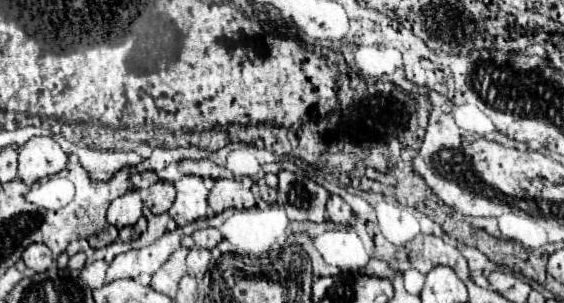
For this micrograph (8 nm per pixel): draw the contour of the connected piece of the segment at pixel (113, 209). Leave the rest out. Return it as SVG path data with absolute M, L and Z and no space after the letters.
M129 190L125 196L119 196L111 202L107 209L107 222L117 226L119 230L123 226L133 226L141 218L143 200L137 190Z

